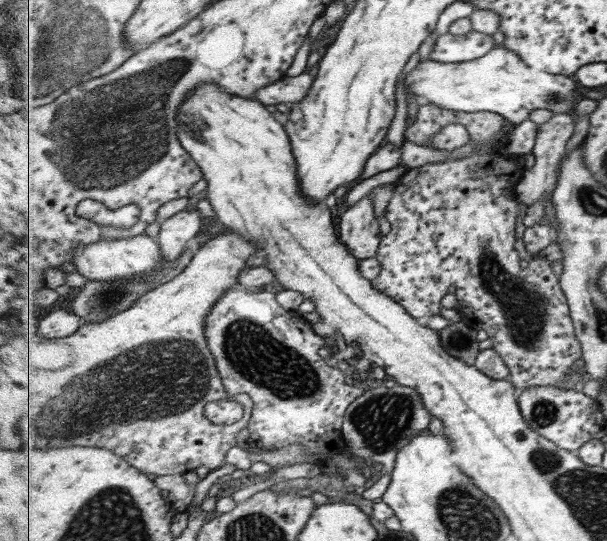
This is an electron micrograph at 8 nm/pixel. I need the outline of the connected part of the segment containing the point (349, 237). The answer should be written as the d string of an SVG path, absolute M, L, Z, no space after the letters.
M372 197L363 198L344 212L339 232L350 253L360 261L377 256L383 236Z

